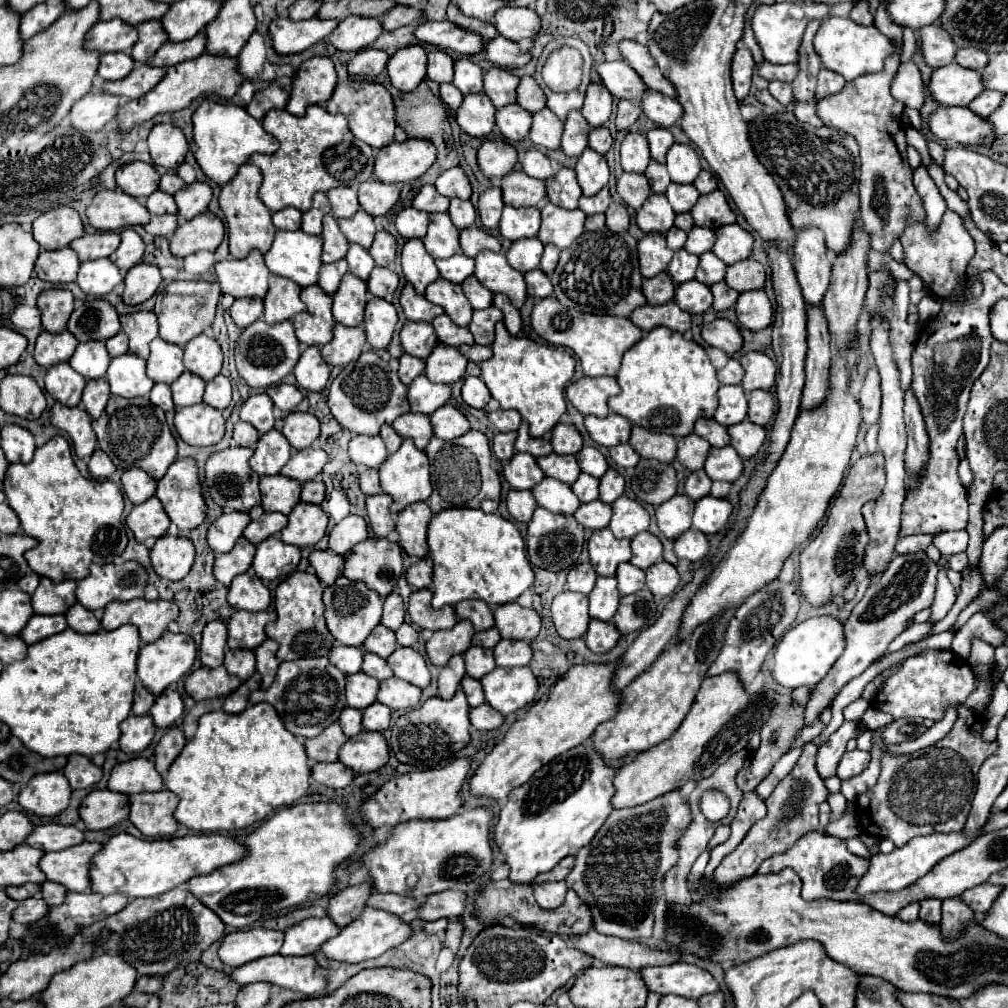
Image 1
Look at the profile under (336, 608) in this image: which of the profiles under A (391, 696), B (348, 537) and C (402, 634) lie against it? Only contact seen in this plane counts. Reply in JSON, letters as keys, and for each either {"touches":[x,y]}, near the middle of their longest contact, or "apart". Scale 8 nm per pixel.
{"A":"apart","B":"apart","C":"apart"}

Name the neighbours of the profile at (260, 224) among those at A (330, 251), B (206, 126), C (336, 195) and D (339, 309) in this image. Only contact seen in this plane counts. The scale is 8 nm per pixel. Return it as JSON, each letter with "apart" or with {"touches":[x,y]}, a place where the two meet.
{"A":"apart","B":{"touches":[236,173]},"C":"apart","D":"apart"}

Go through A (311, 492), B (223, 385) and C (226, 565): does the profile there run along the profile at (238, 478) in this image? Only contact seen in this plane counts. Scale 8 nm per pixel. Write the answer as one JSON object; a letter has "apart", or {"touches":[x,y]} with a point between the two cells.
{"A":"apart","B":"apart","C":"apart"}

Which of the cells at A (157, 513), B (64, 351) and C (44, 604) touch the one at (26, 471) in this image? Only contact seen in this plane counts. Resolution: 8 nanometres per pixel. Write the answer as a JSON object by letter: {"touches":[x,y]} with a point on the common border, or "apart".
{"A":{"touches":[126,526]},"B":"apart","C":{"touches":[59,579]}}

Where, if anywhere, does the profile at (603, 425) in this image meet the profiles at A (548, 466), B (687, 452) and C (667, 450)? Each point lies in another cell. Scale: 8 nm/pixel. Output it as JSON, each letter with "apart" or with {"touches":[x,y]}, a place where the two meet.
{"A":"apart","B":"apart","C":{"touches":[630,434]}}

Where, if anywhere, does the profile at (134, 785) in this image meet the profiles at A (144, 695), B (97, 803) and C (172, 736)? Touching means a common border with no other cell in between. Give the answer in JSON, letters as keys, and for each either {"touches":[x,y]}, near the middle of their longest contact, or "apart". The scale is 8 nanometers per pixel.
{"A":"apart","B":{"touches":[117,791]},"C":{"touches":[155,769]}}

